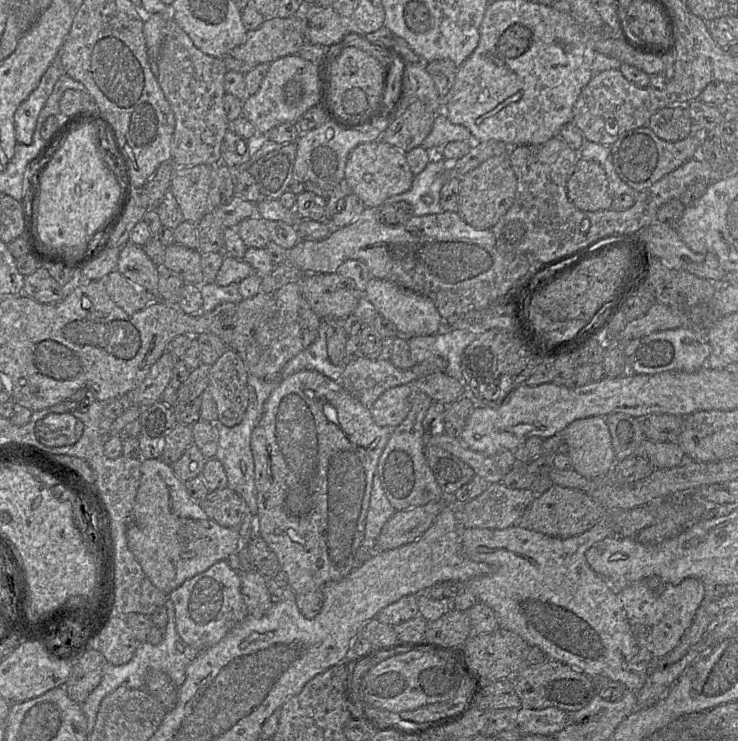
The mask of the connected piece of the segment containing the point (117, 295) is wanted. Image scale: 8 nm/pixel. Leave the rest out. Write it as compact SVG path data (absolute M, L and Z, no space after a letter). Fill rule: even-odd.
M116 269L105 277L105 288L111 300L128 315L142 310L156 298L155 293L138 288Z

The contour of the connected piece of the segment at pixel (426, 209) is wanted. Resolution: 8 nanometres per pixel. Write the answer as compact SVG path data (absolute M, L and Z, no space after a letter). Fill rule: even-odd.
M444 159L429 161L422 172L414 176L411 188L402 194L387 198L383 206L404 201L411 205L414 216L440 214L440 191L445 183L445 169L449 162Z

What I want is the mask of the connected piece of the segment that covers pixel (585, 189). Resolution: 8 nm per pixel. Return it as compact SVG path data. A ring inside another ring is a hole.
M582 158L576 163L566 190L569 201L585 212L608 210L614 198L602 166Z

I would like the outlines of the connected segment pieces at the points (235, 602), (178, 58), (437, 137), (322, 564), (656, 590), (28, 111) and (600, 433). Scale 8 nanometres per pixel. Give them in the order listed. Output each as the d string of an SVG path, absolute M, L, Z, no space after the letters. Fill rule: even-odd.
M220 560L206 571L186 580L169 594L174 604L176 630L182 640L198 651L218 643L248 615L241 594L239 573Z
M168 17L163 27L161 50L158 58L151 60L151 70L175 117L171 145L171 161L174 166L221 163L221 143L230 122L223 106L226 94L224 79L228 71L223 59L210 56L198 49L177 22Z
M440 110L436 114L431 132L423 140L421 146L425 149L441 149L450 141L473 142L473 139L471 132L467 128L451 123L444 111Z
M302 370L282 380L271 392L263 406L262 416L251 434L250 441L257 489L256 533L277 556L280 569L287 574L288 587L294 593L297 607L307 619L314 618L320 612L324 601L324 585L342 580L353 569L355 553L362 545L364 538L365 519L370 502L373 477L377 472L379 458L393 429L375 424L370 409L350 395L339 381L331 380L314 370Z
M652 576L630 583L620 589L617 594L637 644L655 661L672 651L679 643L692 624L705 593L706 585L696 578L689 577L678 585L672 585Z
M59 64L50 65L38 87L17 108L14 114L17 143L29 145L32 142L40 111L63 73Z
M603 417L575 420L556 435L560 435L568 446L567 455L572 469L586 478L604 476L615 464L610 432Z

